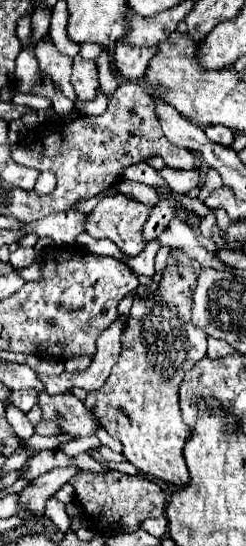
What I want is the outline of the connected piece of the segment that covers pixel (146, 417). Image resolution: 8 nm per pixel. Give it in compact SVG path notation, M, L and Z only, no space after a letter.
M172 249L168 259L168 267L158 287L158 295L150 301L134 301L128 327L122 335L122 355L120 361L114 365L108 381L100 391L90 391L84 407L98 417L102 427L122 443L122 455L138 467L138 471L154 481L170 483L176 487L190 485L188 469L182 457L182 445L186 437L190 437L190 427L182 421L180 407L178 407L178 387L184 373L194 367L202 357L206 357L206 333L202 329L190 325L190 301L196 285L196 277L200 273L200 263L186 257L182 251Z

